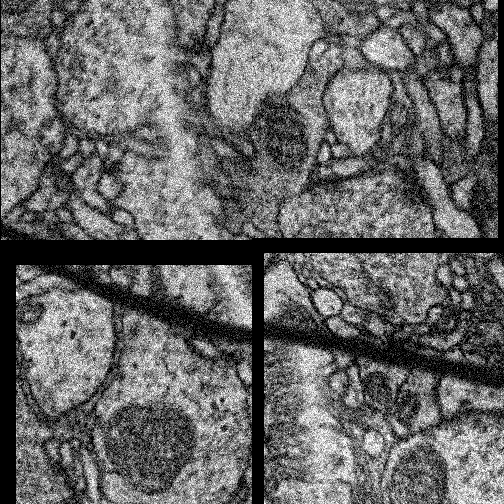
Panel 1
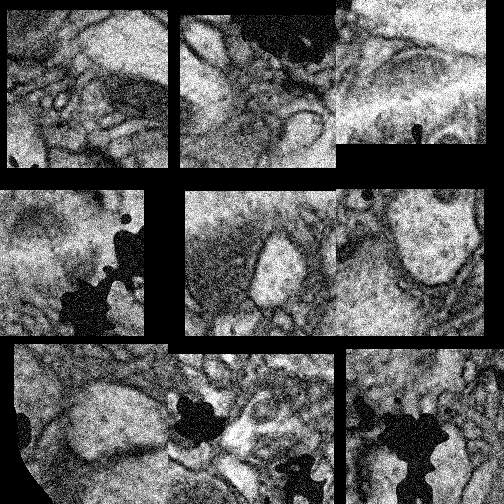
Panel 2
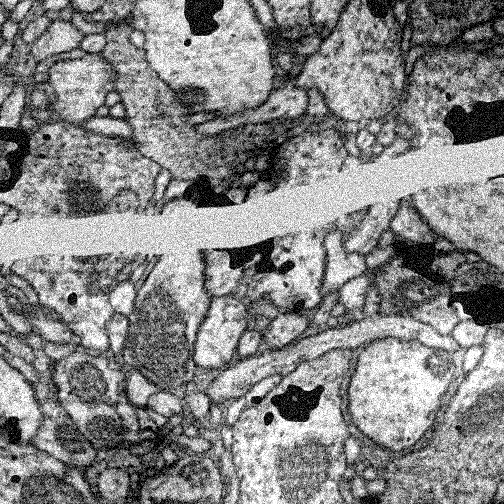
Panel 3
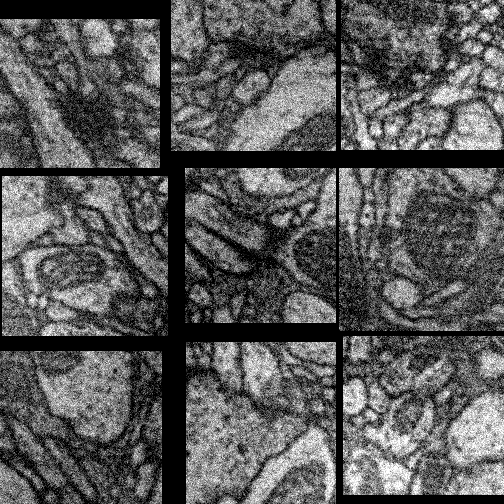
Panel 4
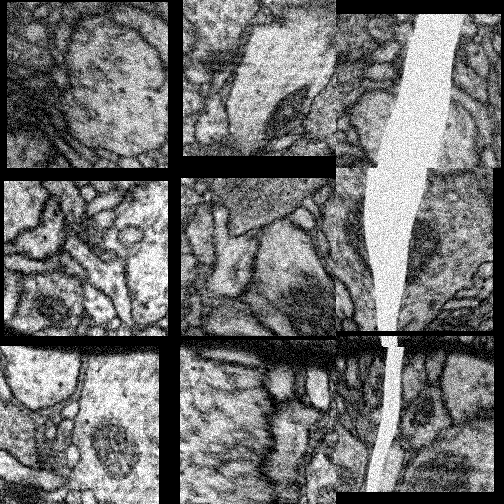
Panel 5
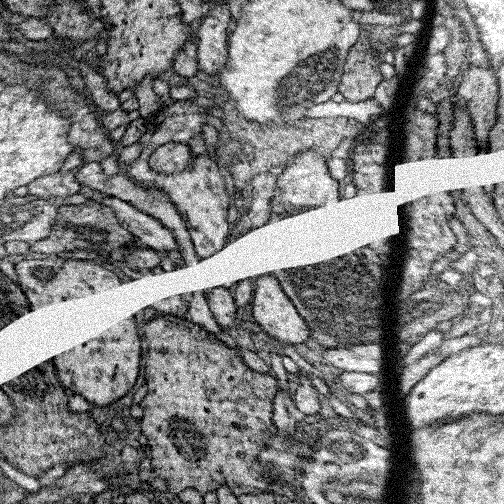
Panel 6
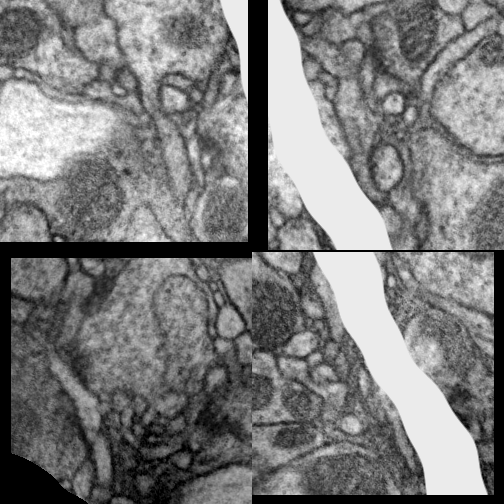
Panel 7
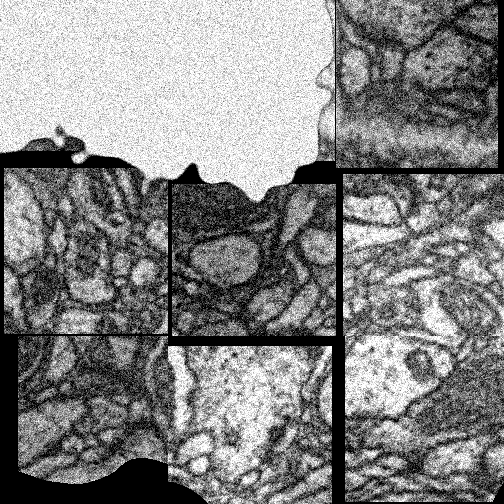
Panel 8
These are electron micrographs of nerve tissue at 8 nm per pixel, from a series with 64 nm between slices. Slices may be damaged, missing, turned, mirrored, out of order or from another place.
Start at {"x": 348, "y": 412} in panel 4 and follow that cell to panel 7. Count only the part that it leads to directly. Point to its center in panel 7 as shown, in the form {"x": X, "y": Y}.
{"x": 300, "y": 345}

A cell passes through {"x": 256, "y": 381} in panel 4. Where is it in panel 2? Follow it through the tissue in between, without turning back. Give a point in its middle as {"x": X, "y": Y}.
{"x": 335, "y": 251}

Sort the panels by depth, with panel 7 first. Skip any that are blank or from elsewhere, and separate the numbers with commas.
7, 1, 3, 5, 6, 2, 8, 4

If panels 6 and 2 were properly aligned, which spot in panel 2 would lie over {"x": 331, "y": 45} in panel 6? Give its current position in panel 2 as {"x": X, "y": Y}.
{"x": 103, "y": 67}

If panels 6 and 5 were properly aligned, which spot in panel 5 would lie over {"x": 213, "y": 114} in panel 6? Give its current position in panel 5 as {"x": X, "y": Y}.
{"x": 196, "y": 196}

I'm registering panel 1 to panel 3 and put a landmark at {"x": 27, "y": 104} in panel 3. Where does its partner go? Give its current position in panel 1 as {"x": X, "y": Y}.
{"x": 416, "y": 128}

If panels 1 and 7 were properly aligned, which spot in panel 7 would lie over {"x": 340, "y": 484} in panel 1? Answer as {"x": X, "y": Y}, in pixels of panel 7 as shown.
{"x": 455, "y": 399}

